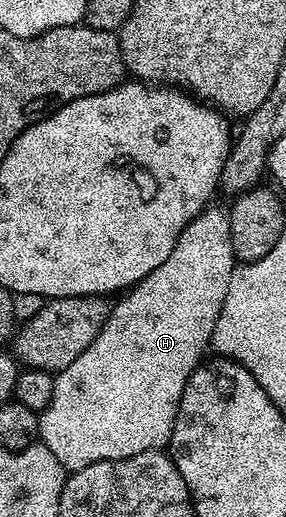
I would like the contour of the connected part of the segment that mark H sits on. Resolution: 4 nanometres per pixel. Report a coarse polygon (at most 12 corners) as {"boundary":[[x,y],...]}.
{"boundary":[[205,208],[55,373],[68,474],[167,449],[237,263]]}

